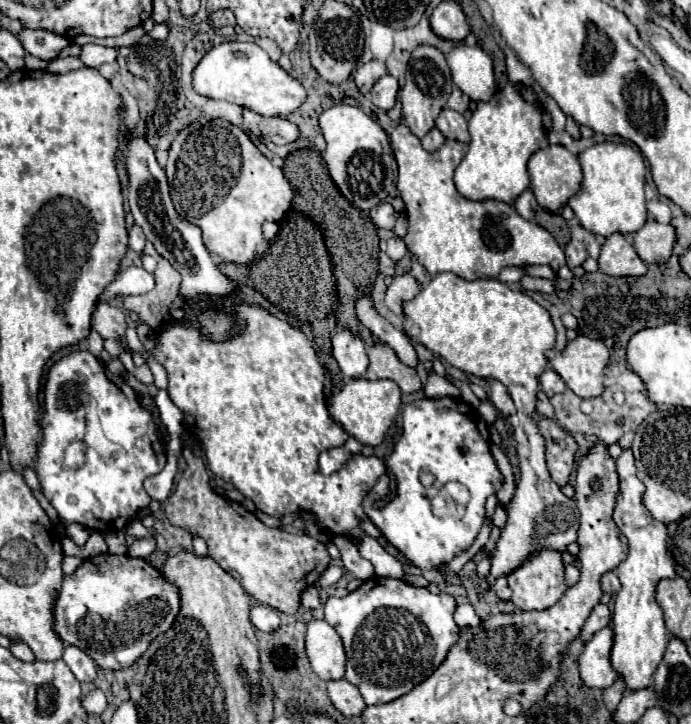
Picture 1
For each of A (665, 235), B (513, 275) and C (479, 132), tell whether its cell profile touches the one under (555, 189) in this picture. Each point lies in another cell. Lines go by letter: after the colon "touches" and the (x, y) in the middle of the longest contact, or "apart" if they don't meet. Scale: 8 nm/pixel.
A: apart
B: apart
C: touches (528, 161)

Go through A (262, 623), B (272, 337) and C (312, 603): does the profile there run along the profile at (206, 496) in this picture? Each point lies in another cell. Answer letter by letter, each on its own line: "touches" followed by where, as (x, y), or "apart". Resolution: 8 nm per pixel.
A: touches (271, 607)
B: touches (206, 465)
C: touches (301, 594)

